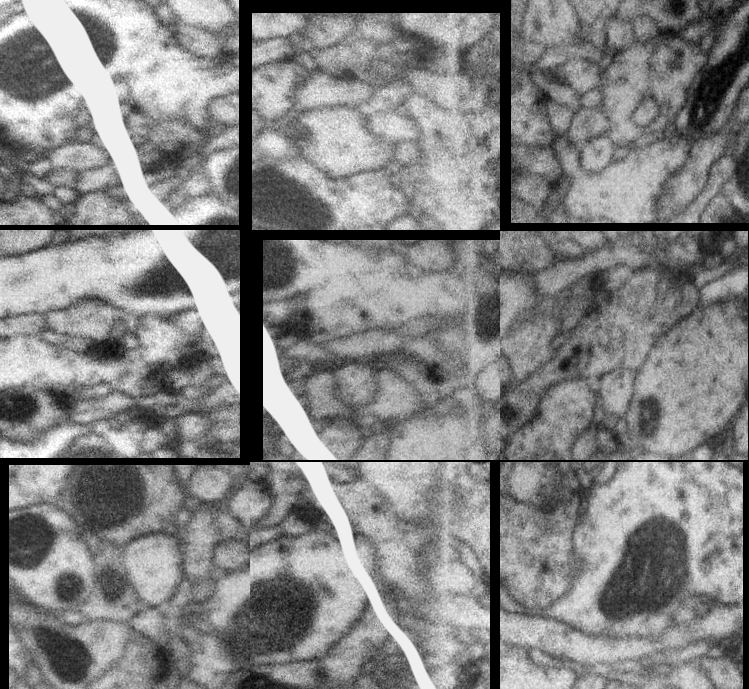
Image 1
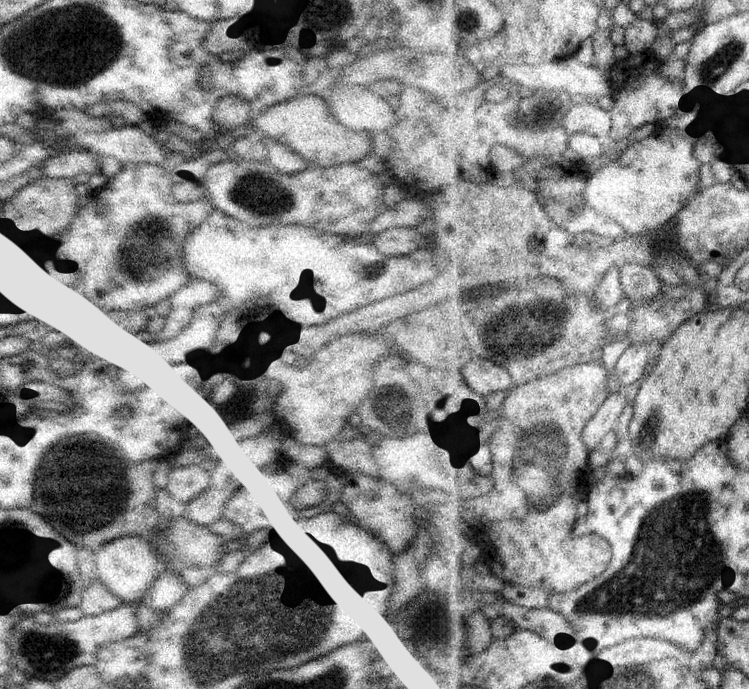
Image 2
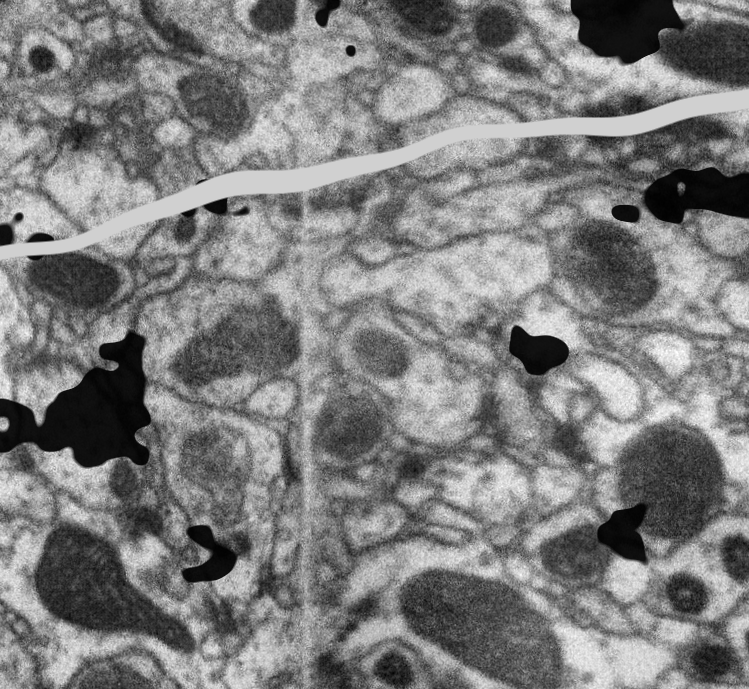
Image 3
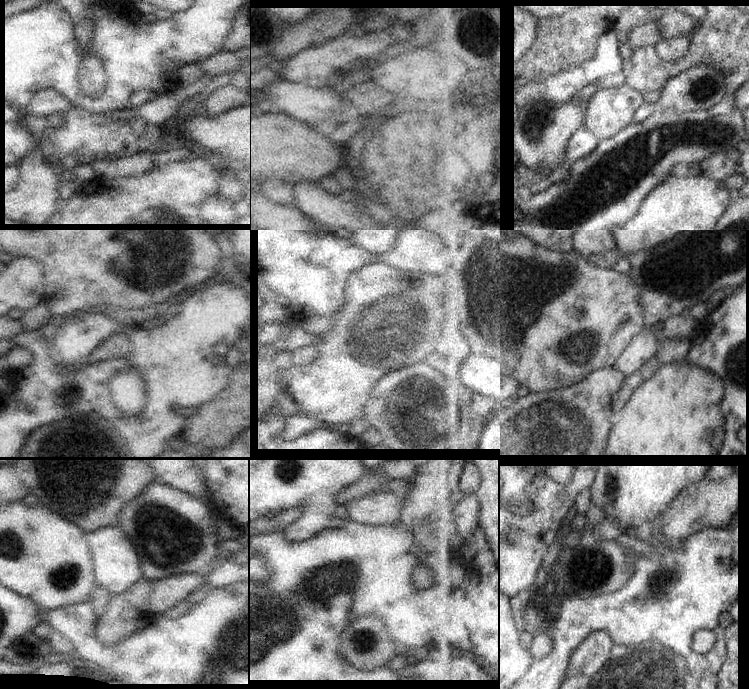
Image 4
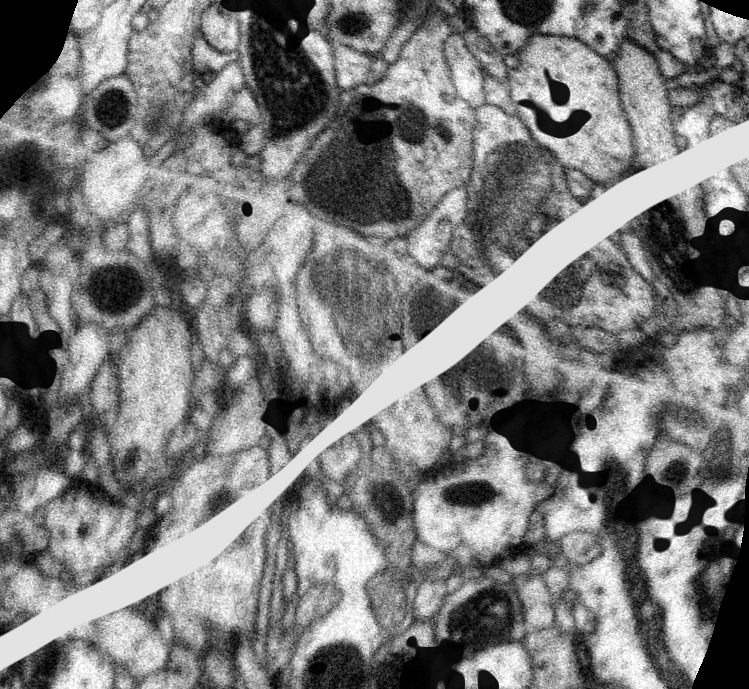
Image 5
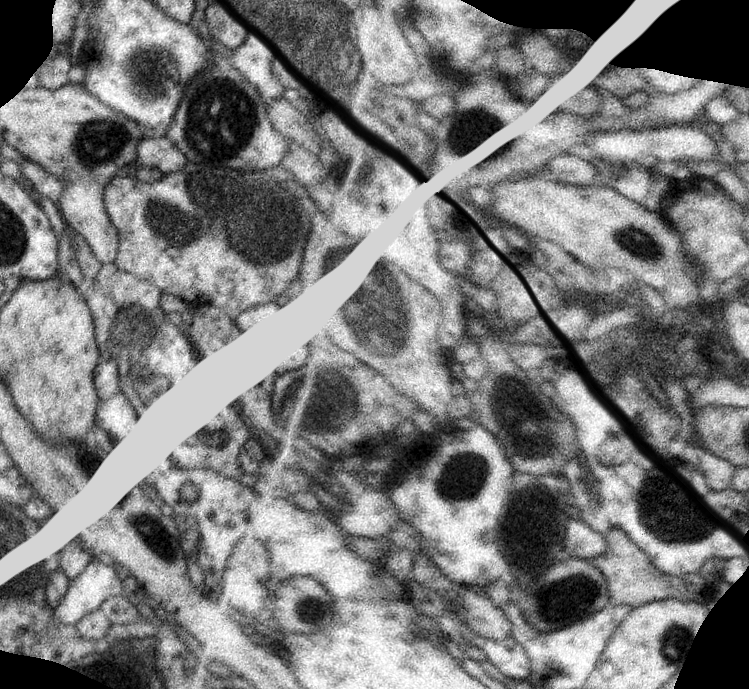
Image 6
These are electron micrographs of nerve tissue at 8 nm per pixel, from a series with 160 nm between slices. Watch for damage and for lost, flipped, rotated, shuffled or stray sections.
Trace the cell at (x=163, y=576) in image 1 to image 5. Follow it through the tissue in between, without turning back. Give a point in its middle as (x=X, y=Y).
(x=508, y=668)

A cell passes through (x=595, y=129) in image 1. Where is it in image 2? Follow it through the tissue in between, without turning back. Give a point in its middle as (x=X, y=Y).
(x=586, y=117)

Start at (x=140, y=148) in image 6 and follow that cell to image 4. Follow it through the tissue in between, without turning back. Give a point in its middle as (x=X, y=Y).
(x=595, y=236)

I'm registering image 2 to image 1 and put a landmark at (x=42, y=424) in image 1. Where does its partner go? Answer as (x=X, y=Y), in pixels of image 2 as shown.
(x=47, y=433)

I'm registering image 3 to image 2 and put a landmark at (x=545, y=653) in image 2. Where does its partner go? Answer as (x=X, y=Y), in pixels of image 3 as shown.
(x=216, y=675)

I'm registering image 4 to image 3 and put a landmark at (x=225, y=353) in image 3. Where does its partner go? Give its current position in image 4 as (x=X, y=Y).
(x=521, y=338)

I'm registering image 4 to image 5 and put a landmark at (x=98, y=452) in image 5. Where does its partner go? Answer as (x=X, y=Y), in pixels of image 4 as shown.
(x=173, y=104)

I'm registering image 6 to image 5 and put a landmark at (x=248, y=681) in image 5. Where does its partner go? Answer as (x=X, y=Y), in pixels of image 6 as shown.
(x=706, y=443)

